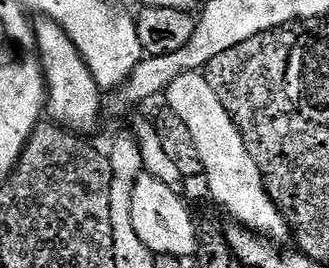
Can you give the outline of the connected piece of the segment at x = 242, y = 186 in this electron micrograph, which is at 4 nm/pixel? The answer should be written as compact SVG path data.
M186 71L170 81L166 92L167 110L178 113L182 121L186 121L186 129L194 136L194 145L198 149L198 157L202 157L203 178L208 178L208 187L214 198L233 215L237 224L266 240L279 241L288 239L290 228L284 220L284 214L274 205L270 193L264 184L264 175L258 169L254 157L246 149L242 141L242 133L234 125L230 113L226 113L226 105L218 101L218 93L206 81L200 71Z

